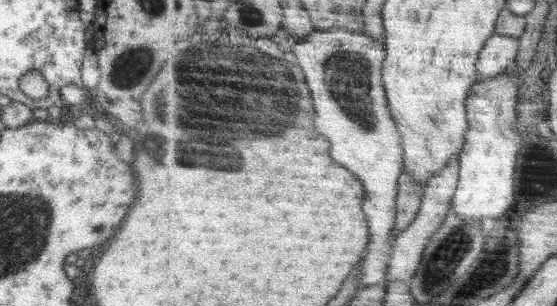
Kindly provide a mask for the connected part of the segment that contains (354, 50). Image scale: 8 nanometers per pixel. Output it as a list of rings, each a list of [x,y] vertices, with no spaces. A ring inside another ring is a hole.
[[[330,29],[317,30],[297,44],[293,53],[308,74],[308,84],[312,86],[316,108],[320,110],[316,126],[334,144],[332,156],[356,172],[368,190],[366,212],[372,240],[362,265],[360,287],[387,283],[391,256],[397,243],[394,230],[399,217],[400,158],[404,172],[404,148],[400,148],[402,134],[390,112],[388,98],[384,98],[383,66],[387,46],[384,41],[378,41],[366,32]],[[338,92],[346,94],[346,106],[336,96]]]

